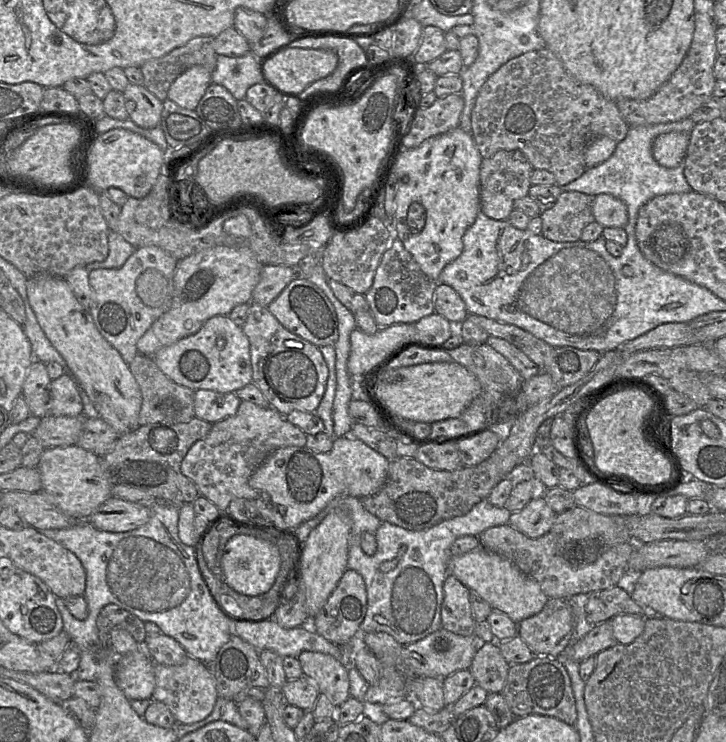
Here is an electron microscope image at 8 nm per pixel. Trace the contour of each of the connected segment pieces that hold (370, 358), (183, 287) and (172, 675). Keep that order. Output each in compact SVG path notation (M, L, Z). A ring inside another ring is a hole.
M415 323L393 324L379 328L373 335L354 329L350 334L350 354L347 360L349 374L351 377L361 377L408 340L418 340Z
M229 246L212 247L180 260L171 306L139 339L138 352L153 357L161 348L198 332L210 318L228 316L236 306L250 303L263 266L249 248Z
M187 656L184 663L175 666L154 665L155 689L153 699L164 703L177 723L193 724L208 717L219 697L213 672L208 665Z

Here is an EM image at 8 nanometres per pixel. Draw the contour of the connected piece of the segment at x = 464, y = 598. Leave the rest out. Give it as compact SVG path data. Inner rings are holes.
M448 574L443 592L441 627L461 636L473 635L476 621L471 610L470 589Z

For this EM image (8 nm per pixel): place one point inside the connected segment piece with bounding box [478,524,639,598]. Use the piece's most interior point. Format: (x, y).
(539, 559)

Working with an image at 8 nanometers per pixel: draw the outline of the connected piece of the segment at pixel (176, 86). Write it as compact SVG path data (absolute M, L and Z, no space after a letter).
M195 65L174 80L167 98L182 108L195 110L210 84L211 73L204 67Z

